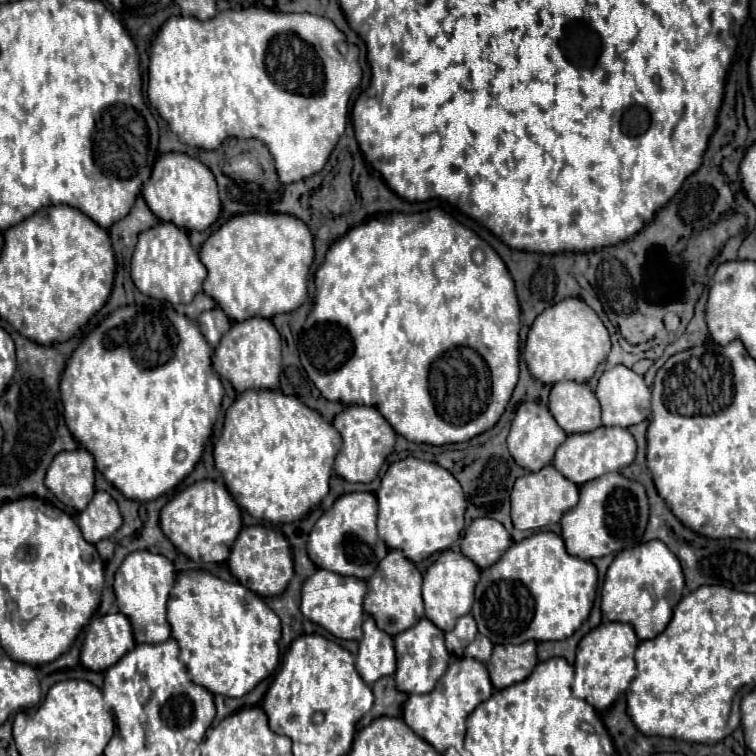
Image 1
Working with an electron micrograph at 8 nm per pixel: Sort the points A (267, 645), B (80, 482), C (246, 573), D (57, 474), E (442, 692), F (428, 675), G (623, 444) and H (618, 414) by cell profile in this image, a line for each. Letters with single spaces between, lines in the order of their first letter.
A
B D
C
E
F
G
H

